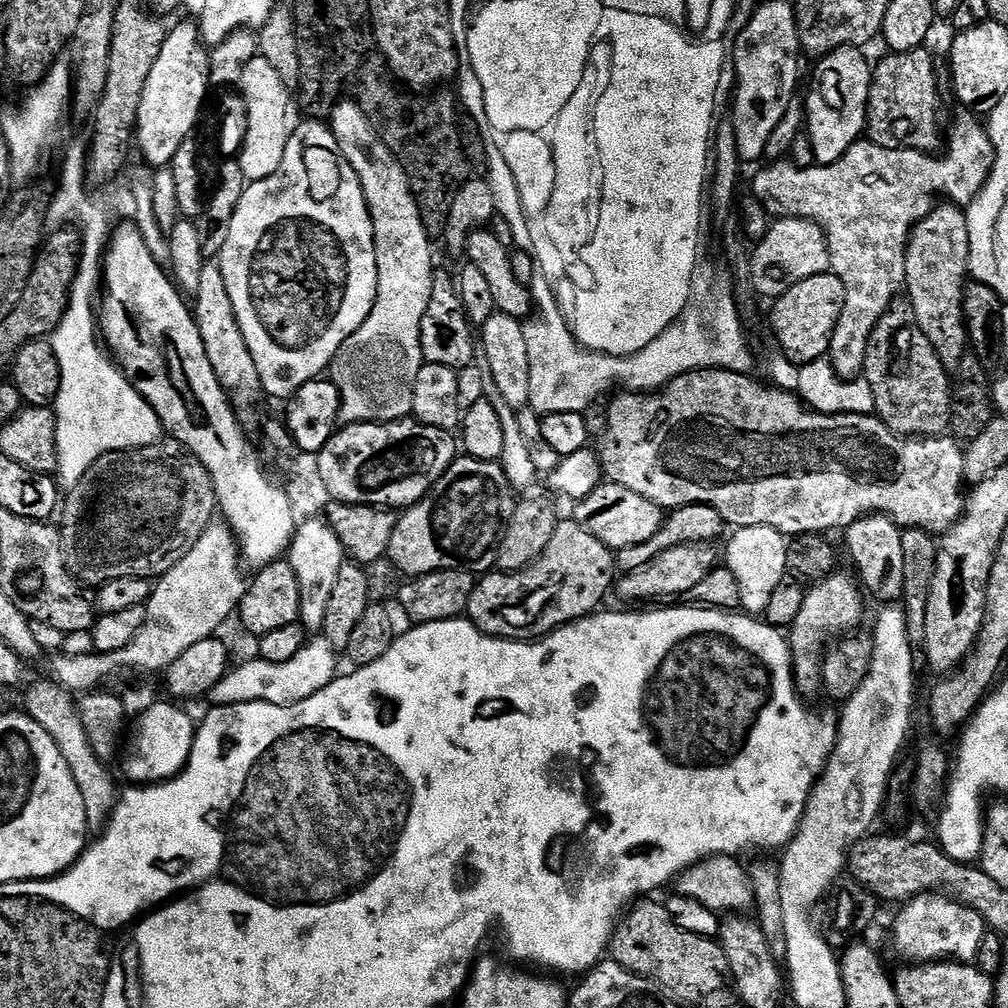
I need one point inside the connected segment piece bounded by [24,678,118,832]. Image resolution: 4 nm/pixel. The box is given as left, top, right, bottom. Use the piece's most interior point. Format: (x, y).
(54, 708)

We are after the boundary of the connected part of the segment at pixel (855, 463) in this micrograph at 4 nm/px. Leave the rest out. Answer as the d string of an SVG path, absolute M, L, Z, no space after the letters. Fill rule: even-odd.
M700 368L696 371L686 372L681 376L676 376L669 381L664 387L655 391L621 391L621 396L616 396L612 400L612 405L608 408L608 429L604 432L604 437L600 440L600 448L598 447L598 455L600 465L603 468L603 475L607 477L613 484L621 484L626 486L628 490L634 490L636 494L642 494L648 500L660 505L665 510L675 510L677 508L685 508L688 504L709 504L718 510L718 514L722 514L722 518L729 525L745 528L746 526L770 526L777 528L779 532L787 534L789 537L803 536L805 533L827 533L827 528L840 528L840 530L847 530L854 521L860 519L862 516L869 514L879 514L881 516L888 516L895 520L897 524L904 528L922 528L925 532L933 534L943 534L948 531L950 525L959 520L962 515L962 492L960 496L960 483L965 483L966 477L964 474L964 453L965 449L951 435L941 434L939 436L929 436L927 438L905 438L899 436L896 432L891 432L889 428L882 423L875 415L859 416L858 414L838 414L837 416L827 416L825 412L813 412L811 408L804 403L799 395L791 392L786 392L782 388L775 386L767 386L763 388L756 380L751 380L751 375L743 372L729 372L726 368Z

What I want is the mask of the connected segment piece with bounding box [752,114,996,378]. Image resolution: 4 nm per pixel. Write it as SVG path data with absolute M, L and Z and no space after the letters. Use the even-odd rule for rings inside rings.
M964 114L968 116L960 116L956 120L956 125L952 128L952 137L947 137L946 147L942 154L929 154L924 150L905 150L903 148L883 148L877 144L873 144L871 140L864 138L855 143L851 150L842 158L838 158L833 164L816 164L811 168L799 168L796 164L791 162L772 162L761 170L756 176L756 181L752 184L752 192L760 199L760 204L766 211L772 215L772 218L783 218L789 220L790 218L802 218L803 220L813 220L814 223L819 224L824 230L824 236L828 240L828 249L830 250L830 262L832 267L830 269L832 275L838 277L844 283L844 309L838 318L838 326L834 326L834 334L832 341L828 344L826 353L827 359L840 376L845 378L856 378L861 375L864 367L864 355L868 353L868 343L872 337L872 332L876 329L876 325L883 321L886 313L893 307L892 299L896 295L903 293L906 288L906 281L908 275L906 274L906 250L908 249L908 236L912 232L912 228L918 221L930 214L934 207L932 196L940 195L944 197L945 201L951 202L957 206L967 206L975 201L976 196L982 190L982 186L988 180L988 175L992 169L992 163L996 155L994 154L994 146L992 139L988 136L988 129L983 123L980 124L975 120L975 115Z

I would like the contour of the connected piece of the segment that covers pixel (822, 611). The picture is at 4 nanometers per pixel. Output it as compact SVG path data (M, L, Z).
M829 574L829 575L825 576L819 582L813 583L811 585L811 586L813 586L813 588L809 587L807 589L807 591L805 591L804 601L802 602L802 608L800 610L798 610L798 618L796 619L796 623L791 625L790 631L787 633L787 636L786 636L786 639L788 642L788 649L789 649L789 651L792 652L792 676L796 680L796 690L797 690L797 692L800 693L801 697L804 697L804 698L809 698L808 696L814 695L816 691L818 693L821 691L822 677L824 674L824 662L823 662L823 659L821 659L821 656L826 648L826 645L824 645L824 643L826 643L827 640L831 638L831 636L837 635L836 637L839 637L841 634L844 634L844 633L839 634L839 632L844 632L847 630L847 628L854 627L855 624L859 622L860 618L864 614L863 610L864 610L865 597L862 595L861 589L858 587L857 581L855 579L853 579L853 577L852 577L852 580L853 580L852 581L851 578L848 576L836 576L836 575L837 574Z

